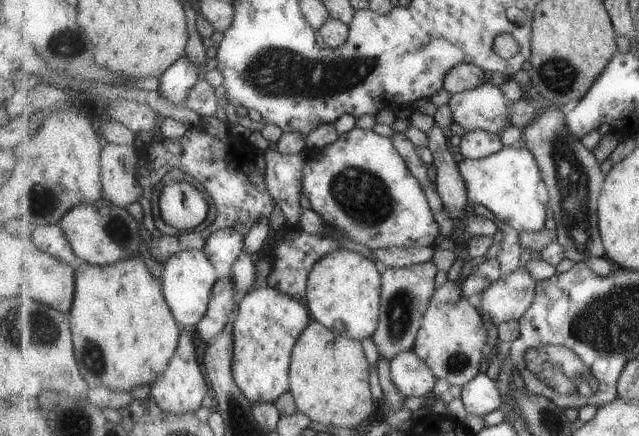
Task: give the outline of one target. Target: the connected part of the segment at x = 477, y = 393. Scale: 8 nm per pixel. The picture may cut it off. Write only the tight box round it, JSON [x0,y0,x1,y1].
[461,372,505,417]

